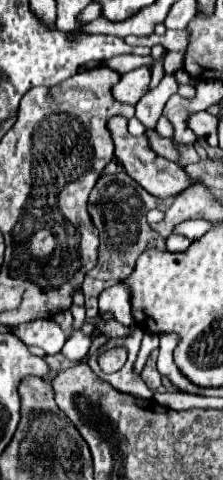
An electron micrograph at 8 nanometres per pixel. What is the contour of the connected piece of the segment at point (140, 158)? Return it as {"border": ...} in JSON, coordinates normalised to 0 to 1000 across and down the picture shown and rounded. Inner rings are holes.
{"border":[[[511,242],[511,246],[484,250],[484,267],[502,275],[511,304],[520,304],[520,329],[547,338],[565,363],[583,363],[583,371],[601,371],[655,400],[673,400],[700,413],[762,413],[762,408],[816,404],[825,396],[843,396],[870,383],[870,375],[834,363],[834,354],[807,342],[700,325],[673,313],[655,283],[601,288],[601,283],[574,279],[565,263],[574,263],[574,250],[547,246],[547,242]]]}

